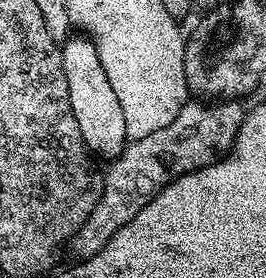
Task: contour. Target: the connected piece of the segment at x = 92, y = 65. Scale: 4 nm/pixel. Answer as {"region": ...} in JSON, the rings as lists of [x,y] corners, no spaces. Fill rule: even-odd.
{"region":[[[70,37],[61,47],[71,109],[75,113],[75,121],[79,121],[79,133],[83,133],[83,141],[90,152],[97,157],[102,155],[105,161],[112,161],[125,150],[127,142],[123,108],[119,105],[119,97],[115,97],[115,89],[111,89],[111,81],[107,81],[107,73],[103,73],[103,65],[99,61],[93,40],[80,38]]]}

